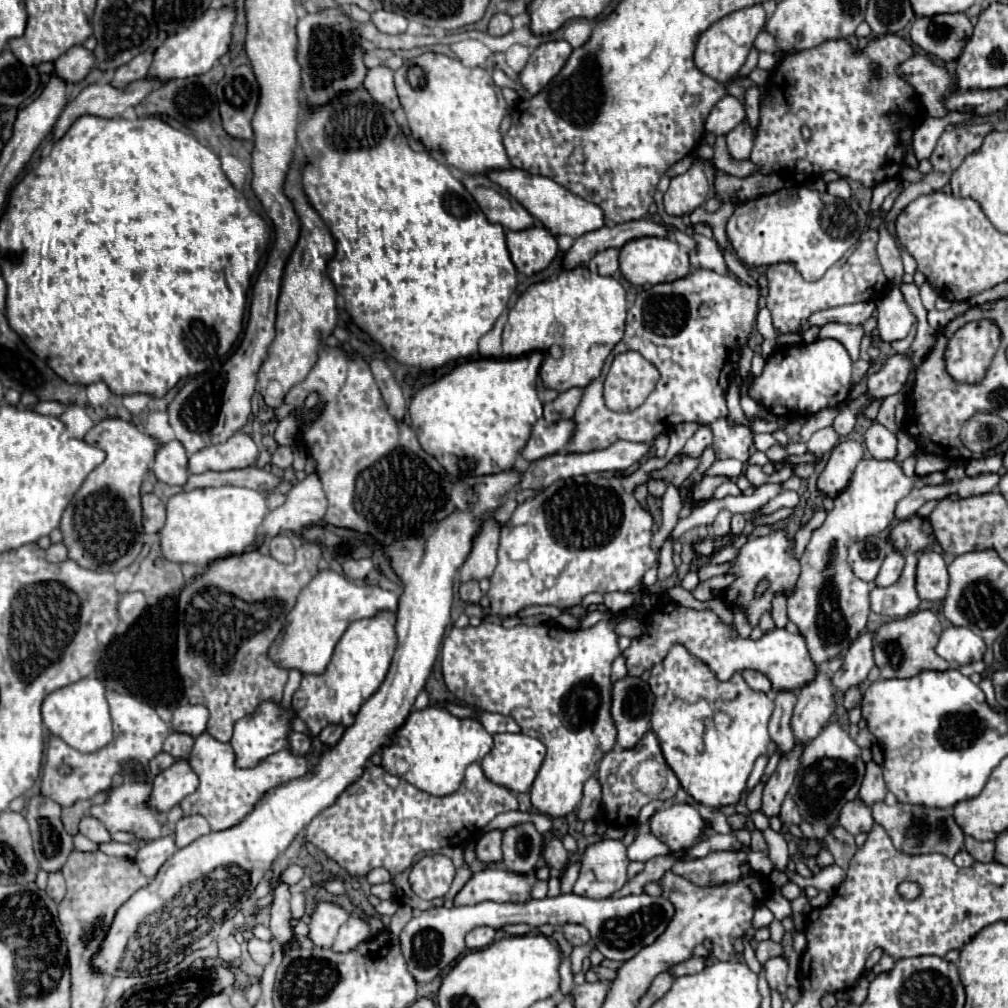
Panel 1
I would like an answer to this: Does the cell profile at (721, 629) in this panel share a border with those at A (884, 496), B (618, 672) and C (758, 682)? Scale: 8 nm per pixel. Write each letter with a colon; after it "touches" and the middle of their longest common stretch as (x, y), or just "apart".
A: touches (808, 650)
B: touches (625, 662)
C: touches (764, 675)

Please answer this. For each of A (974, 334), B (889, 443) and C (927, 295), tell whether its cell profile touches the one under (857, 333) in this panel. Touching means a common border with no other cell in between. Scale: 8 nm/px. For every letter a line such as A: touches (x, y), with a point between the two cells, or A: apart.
A: apart
B: apart
C: apart

